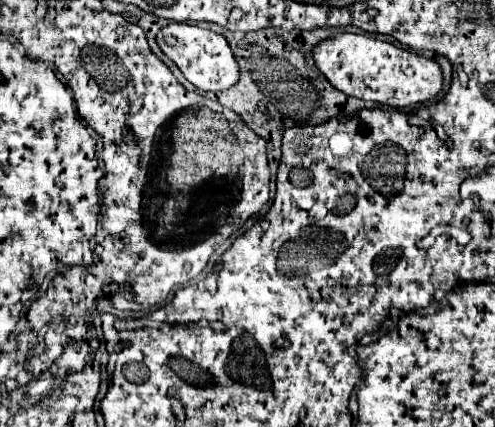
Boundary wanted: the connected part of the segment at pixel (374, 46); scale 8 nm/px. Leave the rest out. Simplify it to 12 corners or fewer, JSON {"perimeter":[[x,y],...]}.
{"perimeter":[[342,33],[312,57],[344,95],[392,109],[442,89],[434,59]]}

